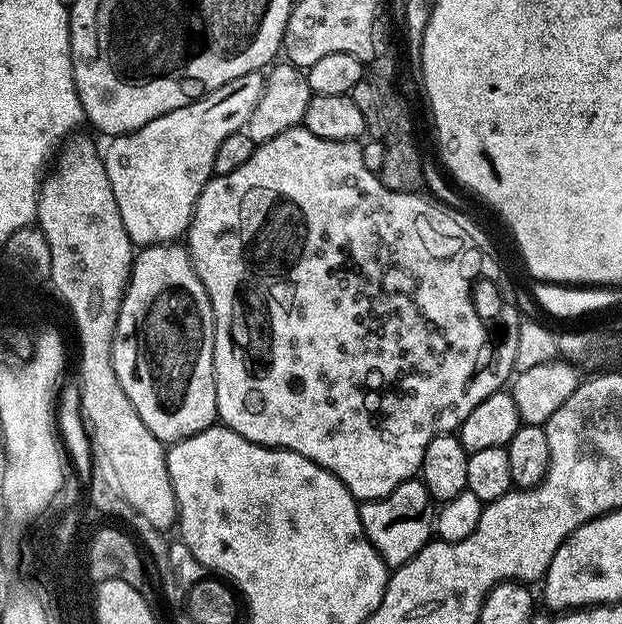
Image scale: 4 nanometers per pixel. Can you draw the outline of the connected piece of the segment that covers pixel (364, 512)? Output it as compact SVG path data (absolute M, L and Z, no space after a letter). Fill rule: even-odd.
M418 477L410 478L393 488L389 496L359 502L359 515L365 536L391 568L404 566L410 558L417 556L417 552L421 552L423 546L432 541L436 513L437 506L429 488Z

